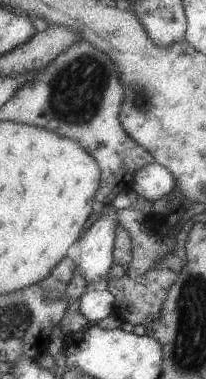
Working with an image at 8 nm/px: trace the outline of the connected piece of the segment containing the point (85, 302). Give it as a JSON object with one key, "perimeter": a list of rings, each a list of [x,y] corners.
{"perimeter":[[[104,286],[91,287],[81,296],[80,302],[81,311],[90,324],[108,318],[116,309],[116,297]]]}

